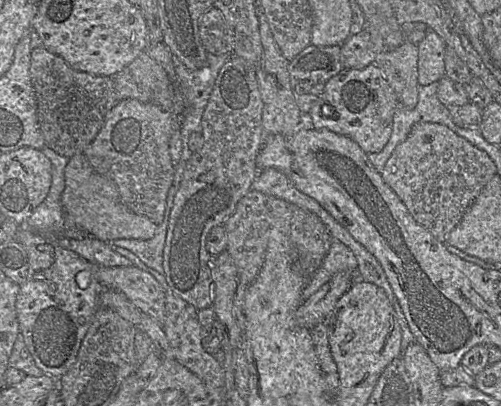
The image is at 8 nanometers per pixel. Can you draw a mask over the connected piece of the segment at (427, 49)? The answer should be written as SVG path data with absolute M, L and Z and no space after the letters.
M428 29L425 38L418 44L418 83L420 86L438 82L445 75L445 41Z

